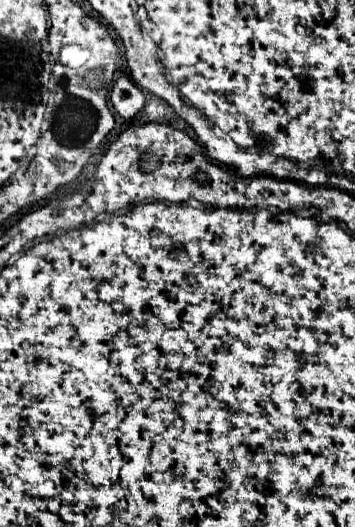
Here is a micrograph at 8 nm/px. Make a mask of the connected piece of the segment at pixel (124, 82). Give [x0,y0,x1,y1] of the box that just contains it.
[111,77,143,119]

